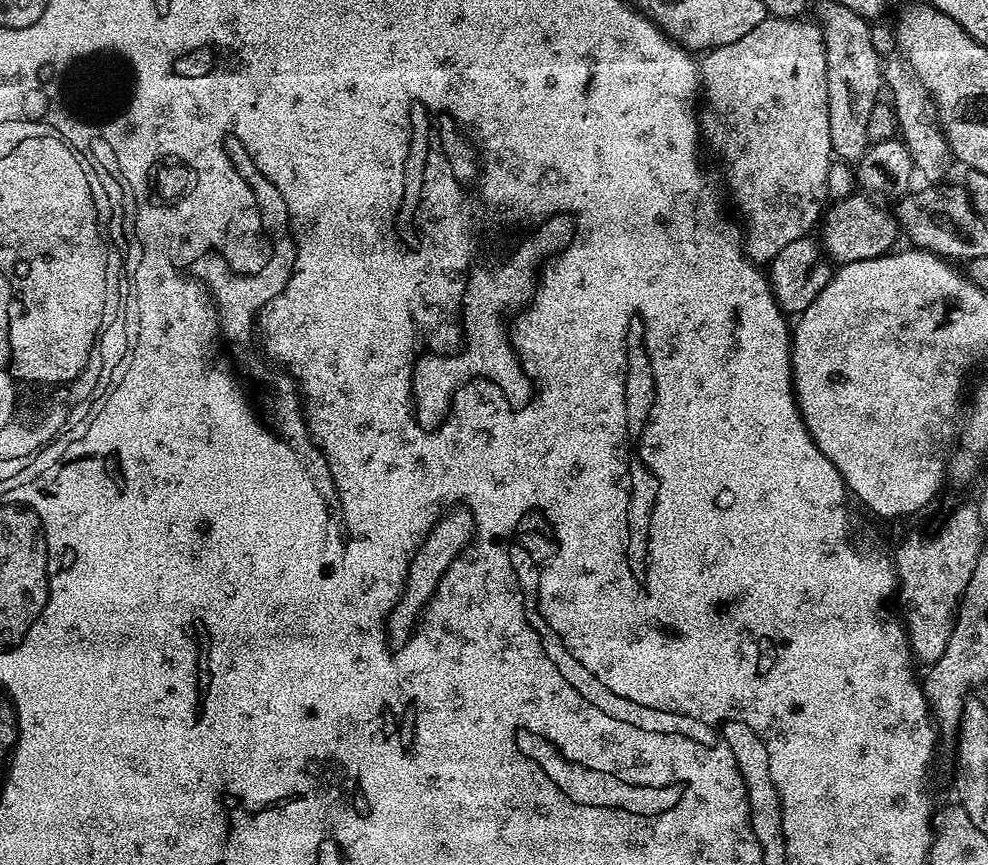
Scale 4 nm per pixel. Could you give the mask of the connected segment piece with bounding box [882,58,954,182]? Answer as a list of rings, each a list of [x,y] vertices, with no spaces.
[[[892,58],[883,65],[882,80],[892,91],[890,103],[896,111],[896,126],[899,139],[910,150],[912,163],[915,171],[925,176],[925,181],[940,182],[945,179],[948,167],[954,164],[954,155],[948,145],[948,140],[944,136],[944,131],[940,128],[940,119],[936,117],[936,104],[932,101],[932,96],[922,86],[920,79],[914,74],[914,70],[902,58]]]

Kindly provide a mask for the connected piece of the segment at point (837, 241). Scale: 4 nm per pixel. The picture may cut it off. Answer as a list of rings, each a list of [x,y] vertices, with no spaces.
[[[853,194],[846,200],[835,201],[827,209],[822,220],[822,247],[837,265],[887,256],[897,247],[898,221],[895,215],[871,199],[875,200],[868,194]]]

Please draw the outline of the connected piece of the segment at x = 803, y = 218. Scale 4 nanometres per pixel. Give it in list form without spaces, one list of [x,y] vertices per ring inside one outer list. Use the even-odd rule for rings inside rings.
[[[777,16],[765,18],[745,34],[738,42],[730,42],[726,46],[718,46],[703,53],[704,61],[699,61],[700,86],[702,89],[702,107],[698,112],[700,135],[703,143],[708,144],[720,155],[720,164],[724,167],[723,179],[726,188],[732,191],[732,200],[740,211],[744,233],[744,250],[749,258],[764,266],[774,259],[790,242],[798,242],[798,238],[809,235],[812,227],[821,223],[826,212],[828,198],[828,171],[834,162],[832,143],[830,142],[830,114],[828,113],[828,91],[826,90],[826,50],[824,49],[824,33],[820,31],[819,23],[808,21],[808,18],[783,20]]]

